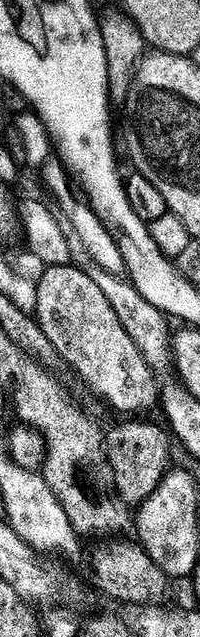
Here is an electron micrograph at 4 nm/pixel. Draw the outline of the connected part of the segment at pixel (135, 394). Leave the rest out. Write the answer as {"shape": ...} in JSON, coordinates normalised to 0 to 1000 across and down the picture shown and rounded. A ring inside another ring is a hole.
{"shape":[[[350,414],[325,419],[220,422],[225,430],[190,438],[190,484],[175,495],[190,512],[320,573],[385,590],[395,587],[440,609],[480,617],[480,623],[495,623],[550,642],[675,647],[720,637],[725,606],[770,604],[775,590],[655,531],[615,518],[585,495],[525,468],[525,462],[505,458],[505,452],[475,446],[460,432],[375,419]]]}

